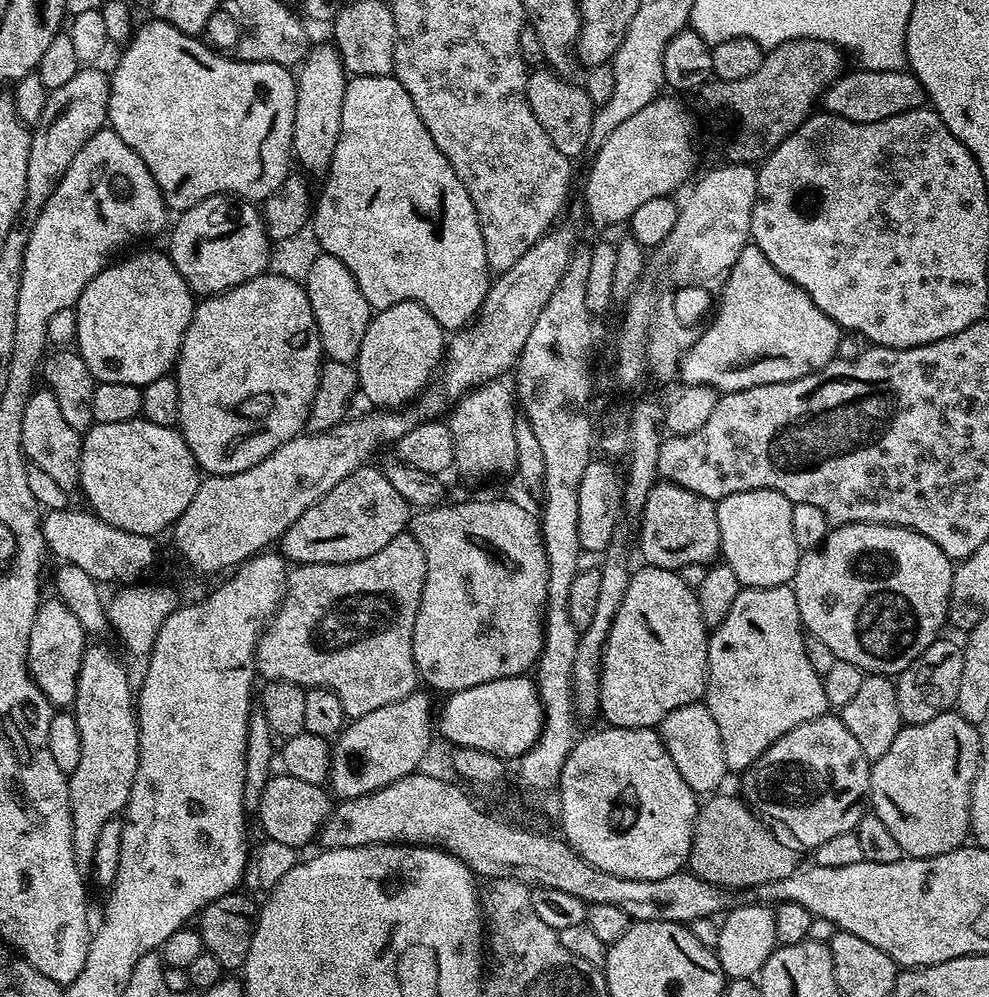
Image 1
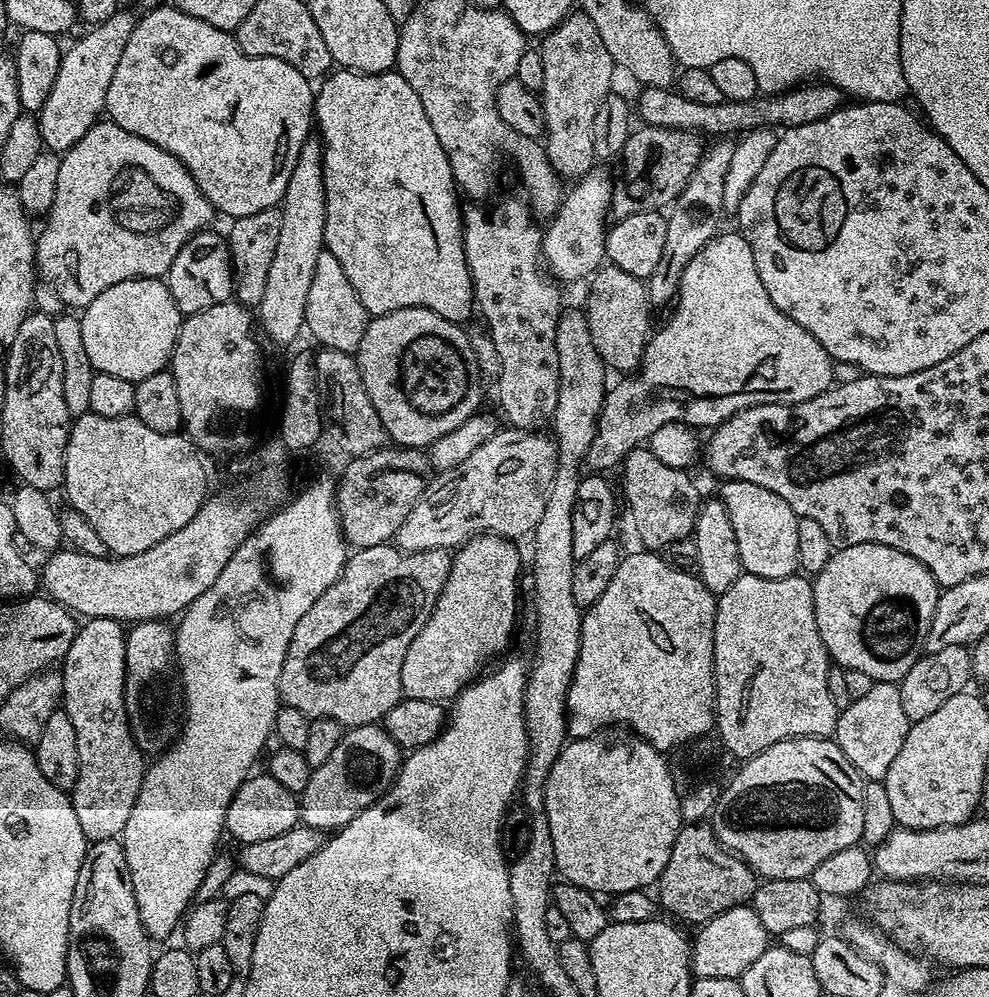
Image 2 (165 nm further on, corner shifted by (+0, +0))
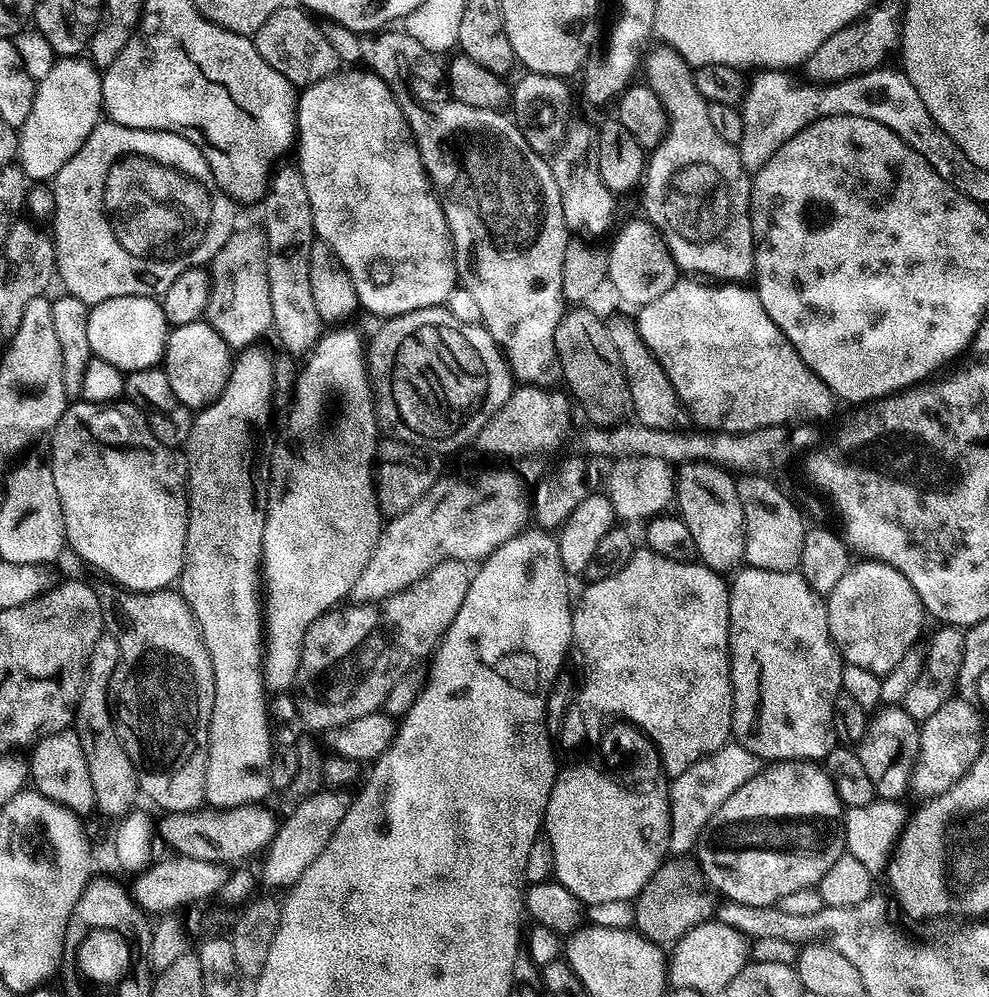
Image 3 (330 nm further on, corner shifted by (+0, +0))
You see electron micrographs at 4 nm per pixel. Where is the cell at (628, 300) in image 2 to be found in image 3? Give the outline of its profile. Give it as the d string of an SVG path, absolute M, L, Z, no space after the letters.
M616 316L607 321L610 342L614 342L614 350L618 352L618 362L622 362L622 370L626 374L626 386L630 386L632 399L632 416L635 423L650 428L675 429L681 422L682 405L676 396L670 378L666 378L666 370L652 356L651 350L642 342L642 334L636 329L635 319L627 320L624 316Z

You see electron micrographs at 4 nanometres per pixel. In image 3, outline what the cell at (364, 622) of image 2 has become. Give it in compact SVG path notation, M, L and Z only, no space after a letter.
M447 560L398 594L371 603L353 603L352 608L337 606L319 616L304 636L294 685L296 715L301 721L304 719L305 726L335 730L354 718L366 718L366 714L381 711L390 690L394 690L394 682L413 671L419 660L427 661L435 653L458 610L462 610L462 602L473 577L468 568L463 560Z

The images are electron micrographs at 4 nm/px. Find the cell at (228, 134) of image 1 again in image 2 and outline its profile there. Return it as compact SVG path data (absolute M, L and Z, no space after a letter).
M161 6L158 8L149 8L137 19L134 26L134 34L130 34L130 42L126 43L126 50L122 53L122 58L119 59L118 66L114 69L114 76L110 80L109 89L106 91L105 109L106 116L109 121L118 126L122 126L122 130L130 130L130 134L138 134L138 138L146 138L146 142L154 142L154 146L158 146L162 150L166 150L181 160L188 173L194 178L194 182L198 186L198 190L202 190L202 194L212 203L213 209L217 213L225 212L228 218L245 216L246 214L258 214L258 210L266 210L279 205L280 200L284 197L286 190L286 182L290 182L290 174L294 174L294 162L298 158L298 150L302 150L305 140L309 139L310 133L314 128L314 84L311 79L302 74L298 74L298 70L294 70L294 66L290 66L290 62L282 62L282 58L266 58L265 56L247 56L244 51L236 45L236 38L233 33L223 32L214 26L210 26L210 22L202 22L202 18L190 18L190 14L186 14L182 10L178 10L175 6Z

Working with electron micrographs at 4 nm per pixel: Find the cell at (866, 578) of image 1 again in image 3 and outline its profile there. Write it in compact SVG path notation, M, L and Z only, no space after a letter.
M869 559L860 563L849 566L826 597L830 638L845 664L862 666L882 678L898 666L906 650L917 647L926 613L914 586L894 566Z

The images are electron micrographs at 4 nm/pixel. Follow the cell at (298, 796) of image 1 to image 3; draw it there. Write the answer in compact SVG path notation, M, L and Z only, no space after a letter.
M263 803L243 804L237 808L214 808L201 806L195 812L169 812L163 818L164 822L159 823L160 832L166 843L172 847L171 851L177 856L189 856L190 858L202 858L202 862L214 862L225 866L235 865L237 862L244 862L247 856L263 853L271 844L278 827L278 816L275 816L270 809L264 808Z

